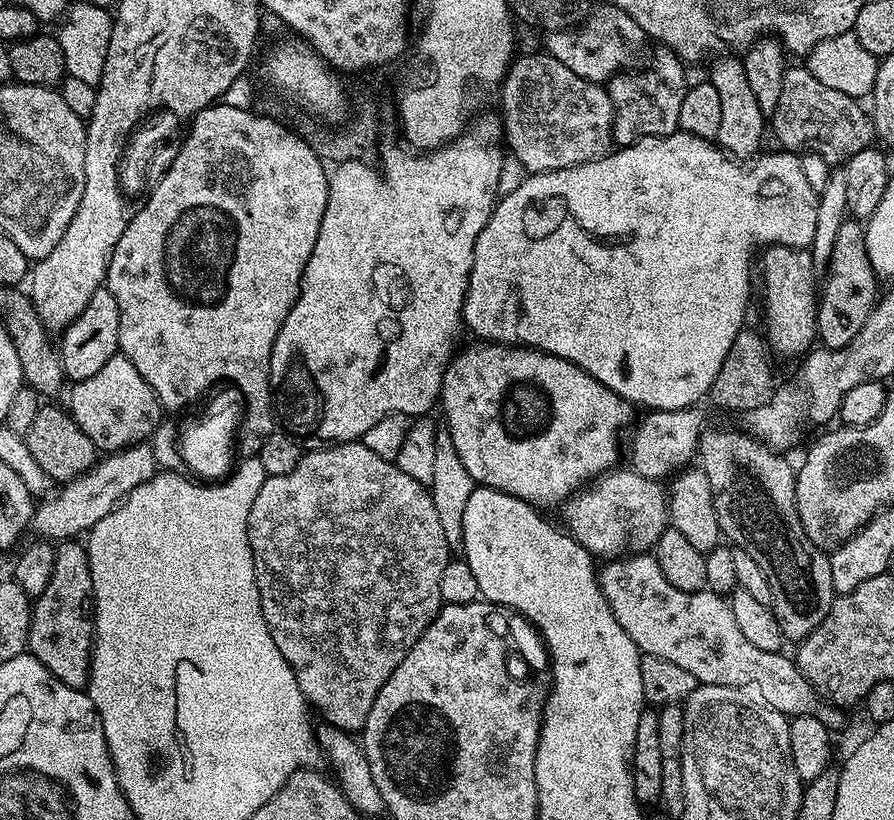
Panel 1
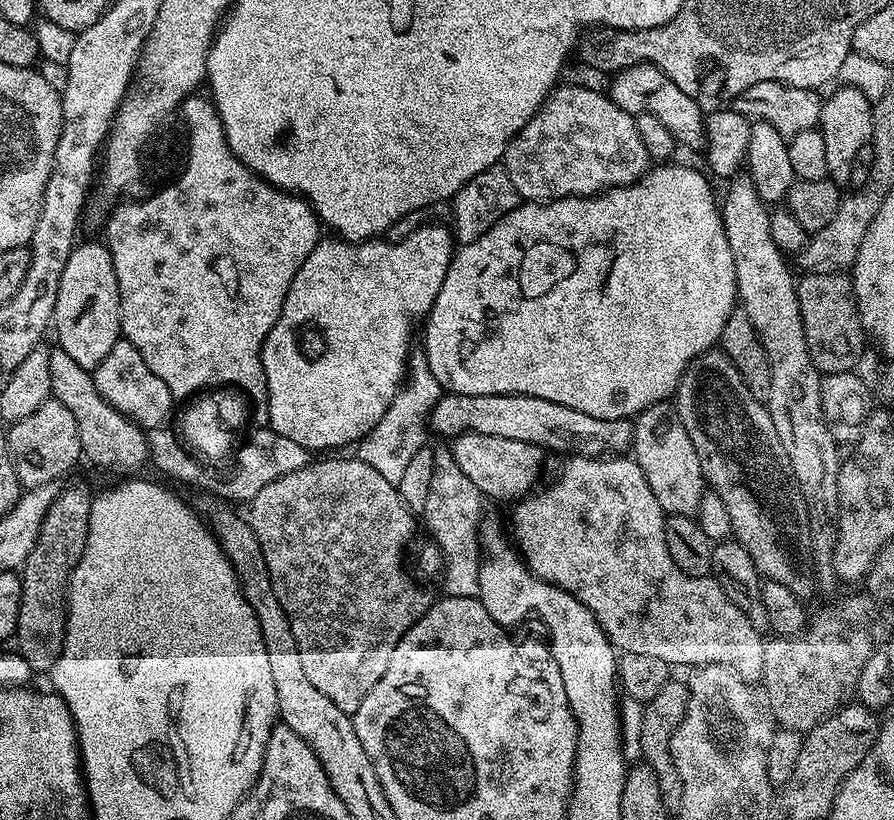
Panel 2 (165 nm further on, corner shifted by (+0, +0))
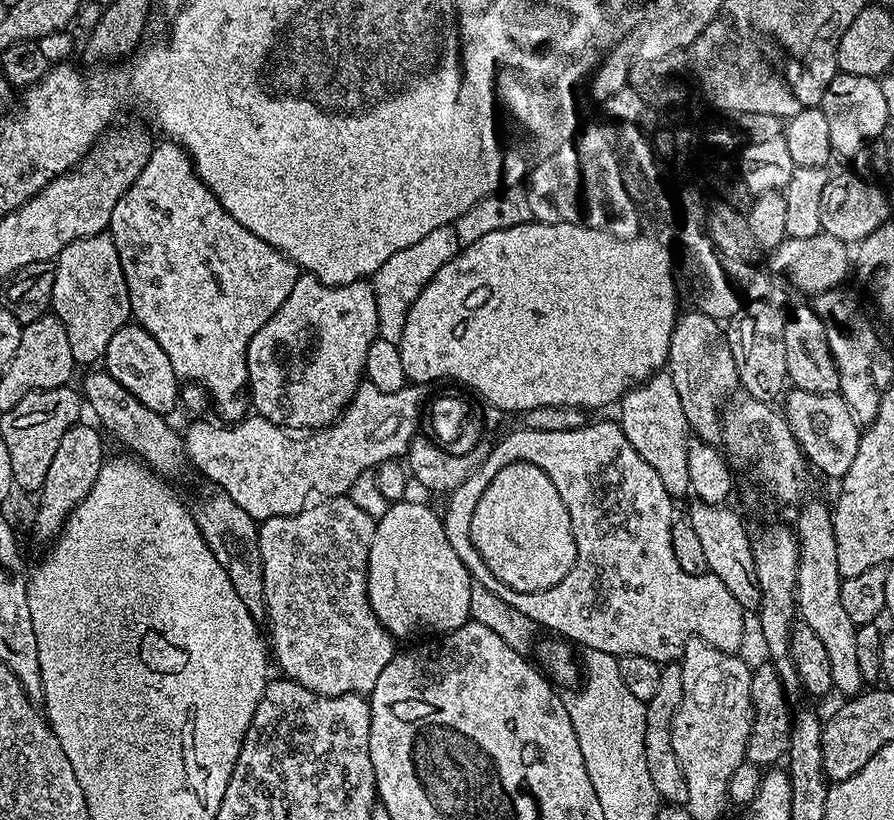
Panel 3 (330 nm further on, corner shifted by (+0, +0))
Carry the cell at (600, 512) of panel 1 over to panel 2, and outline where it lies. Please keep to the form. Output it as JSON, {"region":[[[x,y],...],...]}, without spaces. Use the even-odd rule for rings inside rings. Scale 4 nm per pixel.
{"region":[[[464,432],[461,436],[451,437],[450,451],[454,462],[458,464],[458,470],[478,486],[481,497],[493,496],[496,500],[519,501],[529,495],[537,487],[536,479],[540,476],[540,467],[544,464],[545,449],[530,442],[514,442],[514,438],[494,438],[490,434],[478,434],[477,432]]]}

